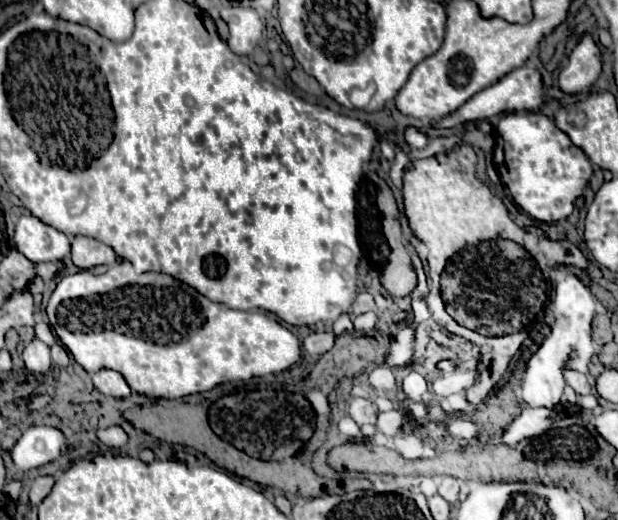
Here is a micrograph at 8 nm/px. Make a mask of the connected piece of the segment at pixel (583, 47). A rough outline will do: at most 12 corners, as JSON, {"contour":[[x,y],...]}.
{"contour":[[585,33],[559,73],[559,87],[577,93],[602,71],[601,51]]}

